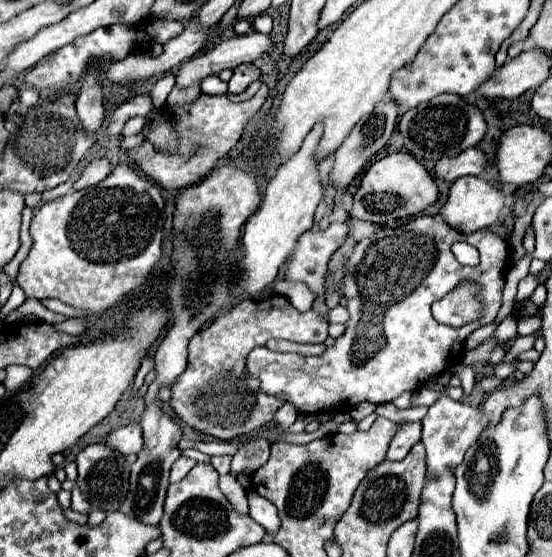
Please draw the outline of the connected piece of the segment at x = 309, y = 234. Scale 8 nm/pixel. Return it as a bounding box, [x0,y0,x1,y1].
[284,223,348,321]

